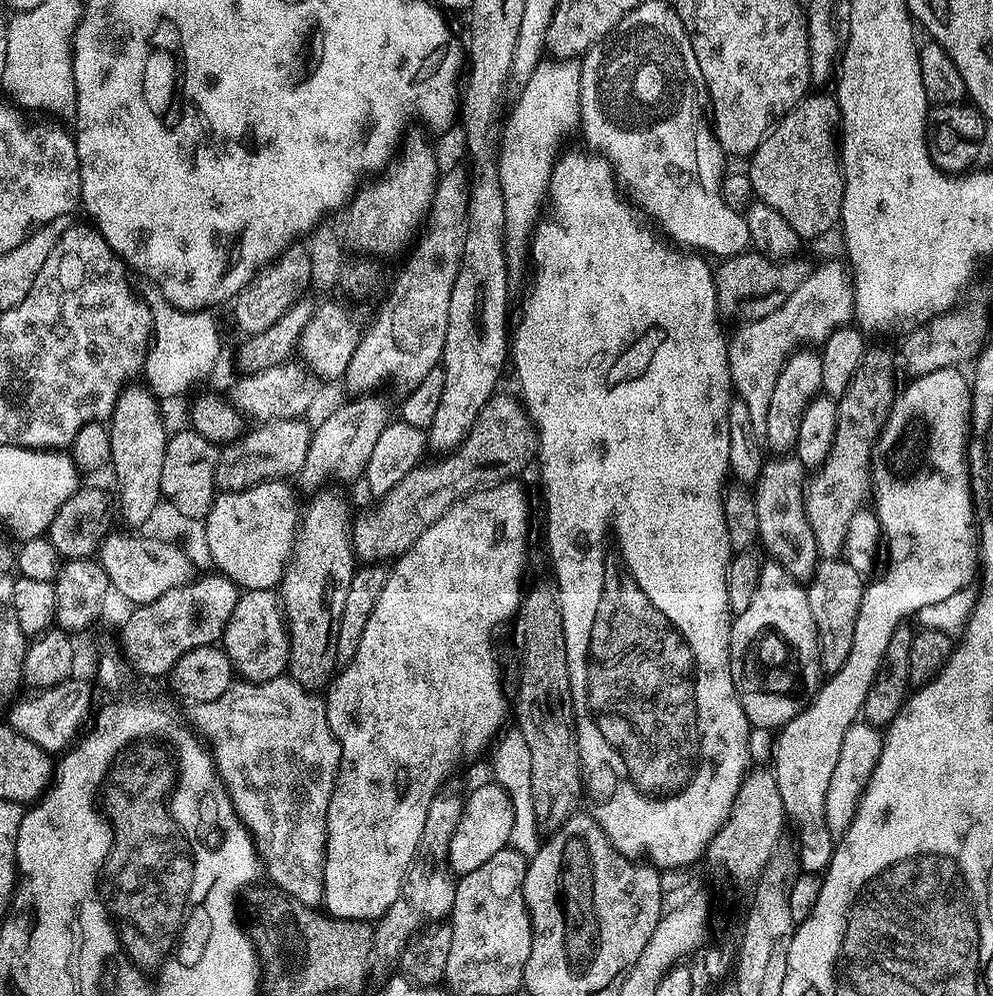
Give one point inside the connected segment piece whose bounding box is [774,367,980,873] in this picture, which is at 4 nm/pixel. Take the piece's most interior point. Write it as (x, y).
(919, 471)

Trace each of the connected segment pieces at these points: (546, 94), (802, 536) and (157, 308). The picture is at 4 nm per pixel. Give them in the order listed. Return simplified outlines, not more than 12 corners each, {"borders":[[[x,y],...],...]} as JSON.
{"borders":[[[541,60],[500,136],[507,239],[527,241],[564,139],[580,60]],[[794,454],[754,485],[759,543],[795,580],[822,557]],[[153,303],[143,377],[180,396],[220,360],[211,311]]]}

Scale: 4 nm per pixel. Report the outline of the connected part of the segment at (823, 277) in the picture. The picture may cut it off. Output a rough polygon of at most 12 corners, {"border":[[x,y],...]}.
{"border":[[811,269],[778,310],[728,340],[756,436],[793,352],[853,323],[851,271]]}

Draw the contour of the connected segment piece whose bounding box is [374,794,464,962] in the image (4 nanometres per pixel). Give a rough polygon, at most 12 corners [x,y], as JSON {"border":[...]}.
{"border":[[464,800],[426,810],[398,898],[374,924],[374,956],[399,961],[452,915],[448,860]]}

